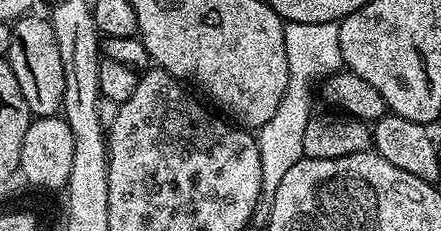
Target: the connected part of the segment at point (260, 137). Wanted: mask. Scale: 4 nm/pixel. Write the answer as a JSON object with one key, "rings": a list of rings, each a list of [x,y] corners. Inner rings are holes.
{"rings":[[[294,22],[285,23],[286,62],[288,63],[288,85],[274,118],[263,124],[256,136],[258,158],[262,158],[262,188],[260,190],[261,213],[267,214],[272,208],[274,194],[278,194],[278,185],[283,176],[290,171],[294,162],[305,159],[302,138],[305,137],[306,124],[314,115],[312,109],[312,87],[323,84],[329,76],[335,75],[345,67],[342,58],[340,25],[337,22]]]}

